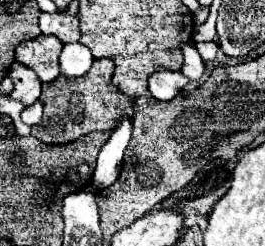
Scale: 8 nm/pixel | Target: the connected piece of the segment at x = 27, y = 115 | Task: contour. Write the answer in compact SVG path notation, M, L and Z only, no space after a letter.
M35 101L31 107L27 107L23 113L21 113L21 121L29 127L37 125L41 121L41 115L43 115L43 105L41 101Z

